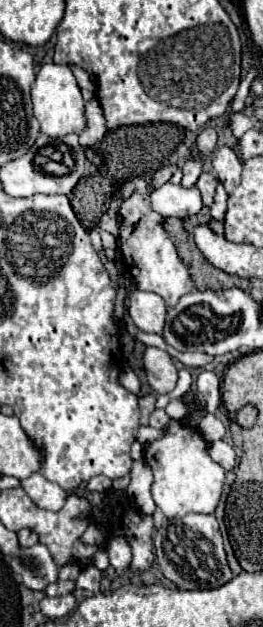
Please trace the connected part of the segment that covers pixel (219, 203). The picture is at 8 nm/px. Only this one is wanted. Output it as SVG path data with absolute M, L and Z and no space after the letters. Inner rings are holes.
M219 183L219 191L217 191L217 197L215 197L215 203L213 203L213 207L211 207L211 215L213 215L213 219L219 219L219 221L223 221L225 219L225 209L227 209L227 193L223 191L223 187L221 187L221 183Z

